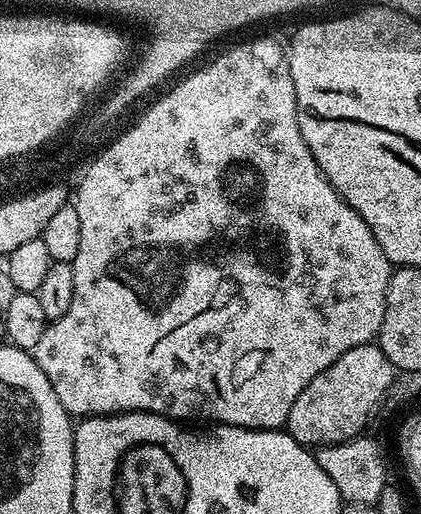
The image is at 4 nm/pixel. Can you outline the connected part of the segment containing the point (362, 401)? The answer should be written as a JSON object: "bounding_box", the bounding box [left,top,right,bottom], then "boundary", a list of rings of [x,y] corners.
{"bounding_box":[286,343,394,447],"boundary":[[[369,343],[346,351],[346,355],[342,355],[337,361],[330,363],[330,367],[326,367],[326,371],[322,371],[314,379],[310,379],[310,383],[302,391],[302,395],[298,395],[298,399],[294,399],[294,407],[290,407],[286,432],[300,445],[309,447],[337,445],[348,441],[351,437],[361,436],[367,430],[364,428],[367,427],[372,412],[385,400],[387,391],[392,386],[393,376],[394,367],[390,363],[390,359],[386,359],[386,355],[380,350],[379,344]]]}

